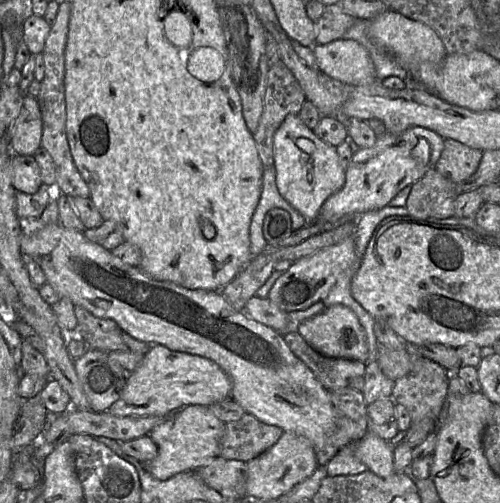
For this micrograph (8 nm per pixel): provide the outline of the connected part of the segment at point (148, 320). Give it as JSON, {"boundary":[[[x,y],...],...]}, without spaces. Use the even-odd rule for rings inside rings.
{"boundary":[[[33,220],[31,224],[21,227],[19,246],[21,254],[29,255],[41,267],[45,274],[46,282],[56,290],[59,297],[68,298],[74,306],[81,306],[98,318],[113,320],[119,328],[136,340],[146,343],[157,343],[172,351],[201,356],[215,362],[228,375],[231,381],[230,399],[238,403],[246,413],[253,415],[259,421],[268,425],[278,426],[284,432],[290,431],[306,437],[312,443],[315,454],[317,449],[324,446],[326,438],[336,428],[338,413],[331,402],[329,391],[316,379],[311,370],[289,349],[282,334],[250,318],[244,312],[233,309],[224,299],[220,290],[188,289],[170,281],[156,280],[140,268],[123,264],[119,259],[113,257],[109,250],[87,240],[83,232],[65,228],[60,223],[42,224],[38,220]]]}

